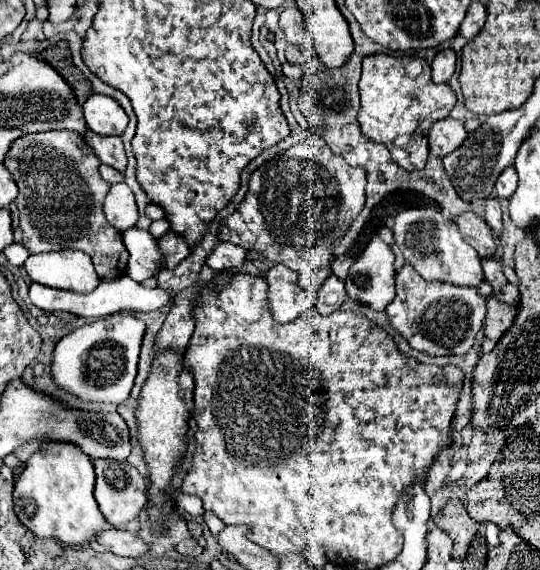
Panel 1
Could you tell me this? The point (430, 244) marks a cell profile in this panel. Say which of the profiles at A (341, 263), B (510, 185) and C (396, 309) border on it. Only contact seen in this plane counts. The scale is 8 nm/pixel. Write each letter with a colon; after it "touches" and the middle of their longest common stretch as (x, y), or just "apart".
A: apart
B: apart
C: touches (438, 281)

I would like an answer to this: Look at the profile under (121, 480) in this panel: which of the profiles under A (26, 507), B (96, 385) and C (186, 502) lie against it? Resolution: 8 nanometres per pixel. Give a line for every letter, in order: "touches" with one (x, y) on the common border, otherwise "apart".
A: touches (95, 497)
B: apart
C: apart

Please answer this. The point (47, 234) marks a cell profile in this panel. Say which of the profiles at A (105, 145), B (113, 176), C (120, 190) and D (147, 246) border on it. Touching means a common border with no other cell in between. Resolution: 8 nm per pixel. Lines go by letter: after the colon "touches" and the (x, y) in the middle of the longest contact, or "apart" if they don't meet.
A: touches (92, 149)
B: touches (101, 176)
C: touches (105, 215)
D: touches (127, 251)

